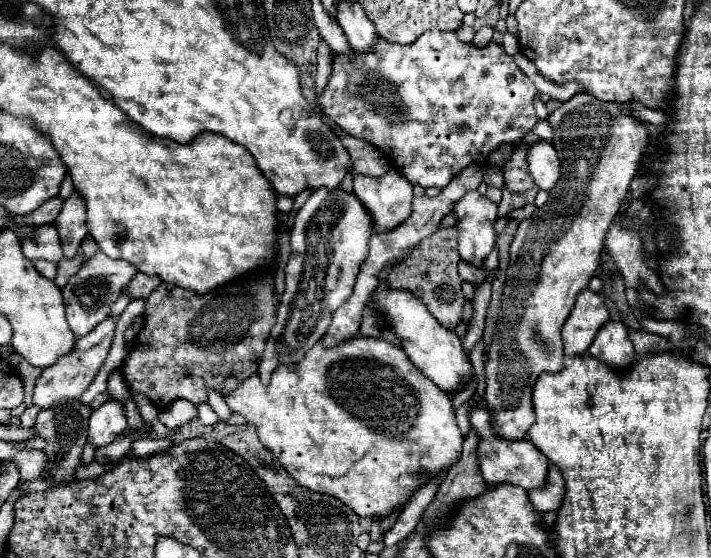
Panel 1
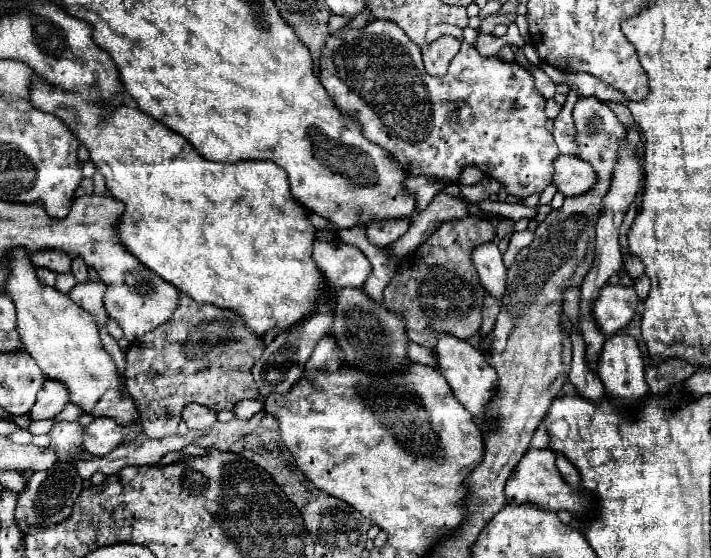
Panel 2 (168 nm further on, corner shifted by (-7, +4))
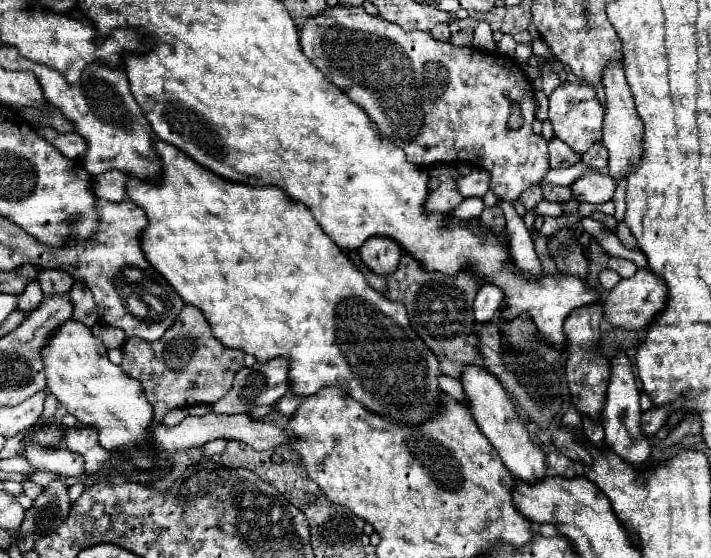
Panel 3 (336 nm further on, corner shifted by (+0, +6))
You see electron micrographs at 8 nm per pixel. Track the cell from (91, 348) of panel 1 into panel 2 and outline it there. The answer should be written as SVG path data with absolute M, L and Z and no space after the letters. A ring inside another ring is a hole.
M45 379L39 395L37 395L37 403L33 405L33 409L29 411L31 419L53 419L61 413L61 409L69 403L67 399L67 387L63 387L63 383L55 383L55 379Z

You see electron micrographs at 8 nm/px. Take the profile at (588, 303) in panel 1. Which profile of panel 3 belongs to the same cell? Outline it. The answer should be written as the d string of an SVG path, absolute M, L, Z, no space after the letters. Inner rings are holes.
M638 269L634 277L622 279L614 289L608 291L604 301L604 319L616 327L624 329L646 329L660 309L664 309L664 301L668 299L668 289L664 289L664 281L656 277L650 269Z

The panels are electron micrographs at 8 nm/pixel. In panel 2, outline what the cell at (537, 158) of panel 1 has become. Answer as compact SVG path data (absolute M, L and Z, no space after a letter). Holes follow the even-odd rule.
M559 155L555 157L553 183L563 195L581 195L595 185L595 171L575 155Z

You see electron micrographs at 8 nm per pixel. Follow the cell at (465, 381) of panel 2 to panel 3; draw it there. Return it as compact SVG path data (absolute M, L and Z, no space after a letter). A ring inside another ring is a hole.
M466 365L460 383L464 387L468 407L470 407L470 413L474 417L474 421L478 423L480 431L488 437L488 441L494 445L494 449L498 451L498 455L500 455L502 463L508 467L508 471L524 483L542 481L548 475L546 453L528 435L526 425L520 421L518 411L516 411L510 395L506 393L506 389L500 385L500 381L494 375L486 373L482 367Z

